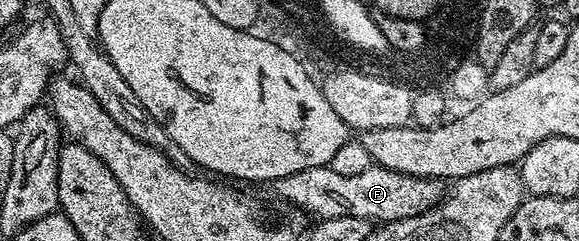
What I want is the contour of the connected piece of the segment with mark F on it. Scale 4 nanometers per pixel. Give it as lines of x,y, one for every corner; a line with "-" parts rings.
331,165
311,167
298,173
290,173
281,179
271,180
270,187
273,200
293,203
306,213
313,216
316,214
317,220
362,217
380,225
392,223
396,219
414,217
418,213
426,213
446,195
445,184
439,179
414,177
379,165
370,166
364,172
350,177
345,177
343,173
334,173

